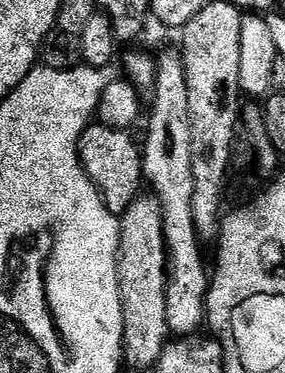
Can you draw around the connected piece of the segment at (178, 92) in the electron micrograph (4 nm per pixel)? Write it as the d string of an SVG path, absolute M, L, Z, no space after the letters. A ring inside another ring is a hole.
M166 46L155 55L155 76L152 85L154 101L148 104L150 121L146 124L146 141L141 141L142 174L145 183L150 184L153 199L156 201L162 220L162 238L166 252L166 313L168 326L174 334L194 334L203 327L206 318L206 293L208 291L208 268L202 265L202 252L198 249L200 238L194 230L192 218L192 154L190 150L190 119L188 118L188 94L186 72L183 70L181 49L177 46Z

